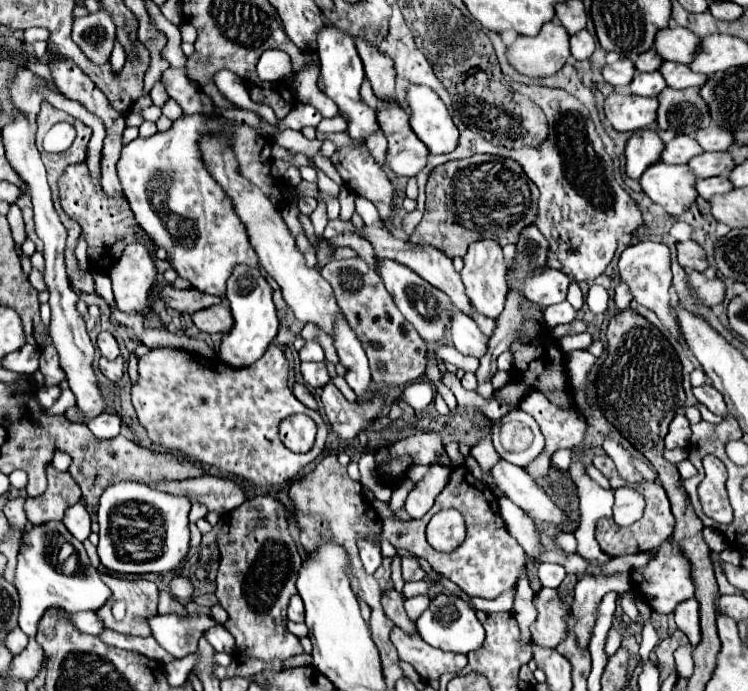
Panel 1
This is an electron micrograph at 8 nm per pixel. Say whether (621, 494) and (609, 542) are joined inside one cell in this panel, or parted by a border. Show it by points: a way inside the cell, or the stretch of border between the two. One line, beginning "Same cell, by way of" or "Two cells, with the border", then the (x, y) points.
Two cells, with the border (613, 517), (618, 526), (630, 526), (630, 524), (635, 524), (642, 518), (645, 498), (636, 486)

